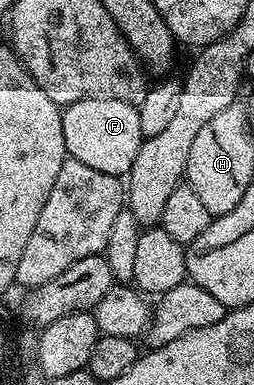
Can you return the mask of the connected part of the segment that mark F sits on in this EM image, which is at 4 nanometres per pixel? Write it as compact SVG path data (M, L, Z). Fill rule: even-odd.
M84 99L64 108L61 120L68 158L83 161L83 165L99 169L99 173L128 176L131 165L135 165L135 153L139 153L143 138L139 129L139 113L134 104L110 99Z

